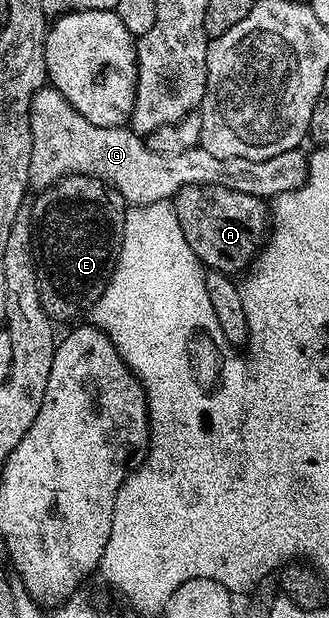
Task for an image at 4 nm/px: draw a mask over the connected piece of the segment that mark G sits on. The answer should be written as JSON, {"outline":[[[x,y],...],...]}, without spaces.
{"outline":[[[51,87],[39,89],[34,94],[28,118],[35,133],[32,177],[37,184],[43,185],[68,170],[80,169],[87,176],[100,173],[120,185],[136,206],[168,201],[184,185],[221,185],[234,191],[246,191],[246,195],[271,199],[302,187],[308,177],[308,157],[300,149],[282,151],[282,155],[261,161],[218,159],[210,155],[210,151],[199,147],[178,155],[152,153],[141,134],[119,125],[98,127],[90,123],[81,113],[74,111],[74,107],[70,107],[57,89]]]}

